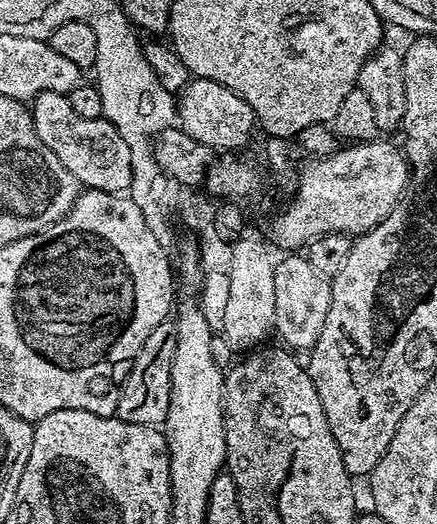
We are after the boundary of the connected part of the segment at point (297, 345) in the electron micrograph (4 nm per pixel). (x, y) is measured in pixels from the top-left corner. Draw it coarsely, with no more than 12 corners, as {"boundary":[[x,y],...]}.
{"boundary":[[302,253],[275,266],[274,333],[292,351],[317,344],[331,278]]}

